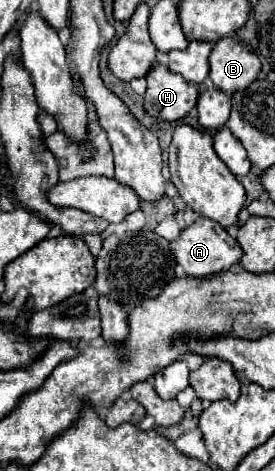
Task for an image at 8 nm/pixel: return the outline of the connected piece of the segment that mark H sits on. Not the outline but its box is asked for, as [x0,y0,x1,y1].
[145,64,199,122]

